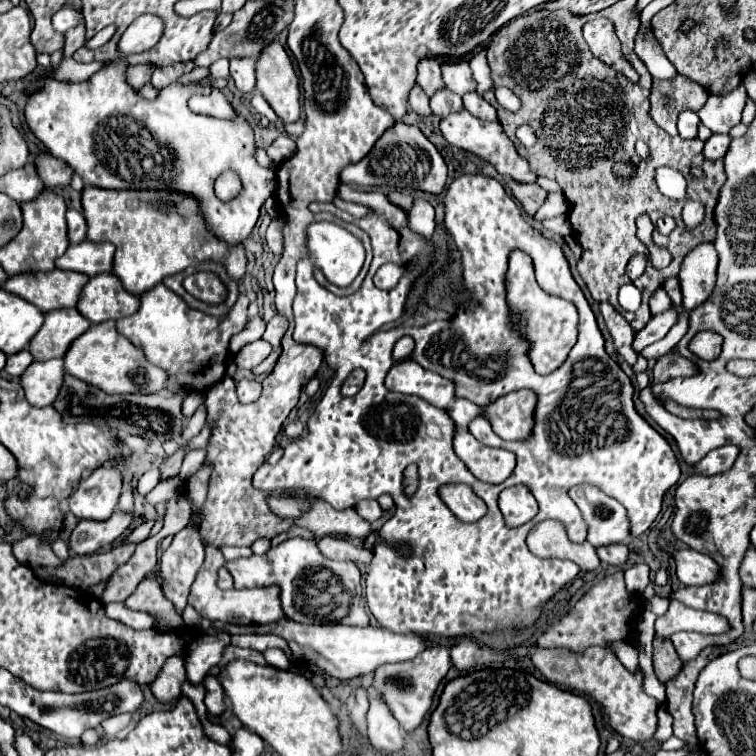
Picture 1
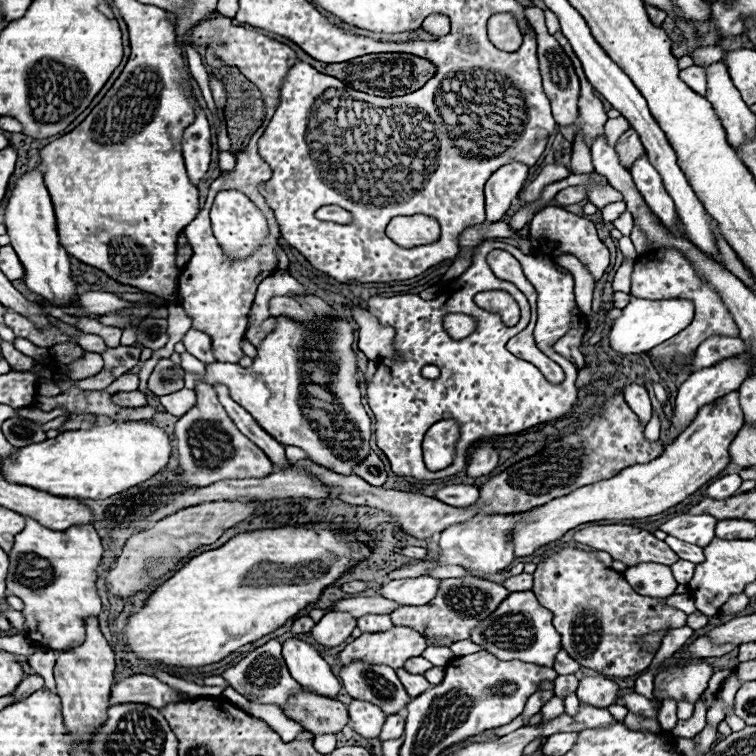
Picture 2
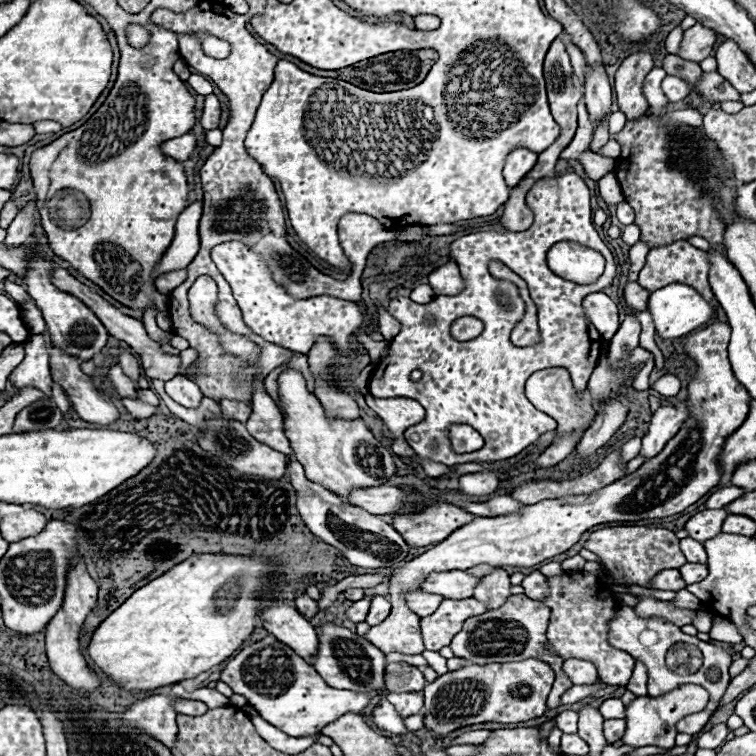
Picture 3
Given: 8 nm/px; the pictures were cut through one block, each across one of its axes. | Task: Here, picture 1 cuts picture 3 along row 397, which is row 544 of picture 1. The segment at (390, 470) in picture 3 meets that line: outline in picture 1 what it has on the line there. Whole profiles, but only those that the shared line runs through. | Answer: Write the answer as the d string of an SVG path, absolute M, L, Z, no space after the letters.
M290 538L266 554L250 558L238 558L224 564L232 578L234 588L280 588L282 610L288 618L302 624L352 624L368 626L370 618L366 614L366 602L360 588L360 570L354 562L336 562L322 558L314 540Z

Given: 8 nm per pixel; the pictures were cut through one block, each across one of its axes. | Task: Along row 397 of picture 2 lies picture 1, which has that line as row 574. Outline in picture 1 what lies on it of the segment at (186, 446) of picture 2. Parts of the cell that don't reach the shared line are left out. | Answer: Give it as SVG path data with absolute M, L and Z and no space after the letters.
M206 548L206 560L202 568L198 570L198 576L190 588L188 604L196 608L196 612L208 620L220 620L230 624L266 624L276 622L278 618L284 618L282 604L280 604L280 590L278 588L254 588L254 590L220 590L216 586L216 572L224 564L224 556L218 548Z

